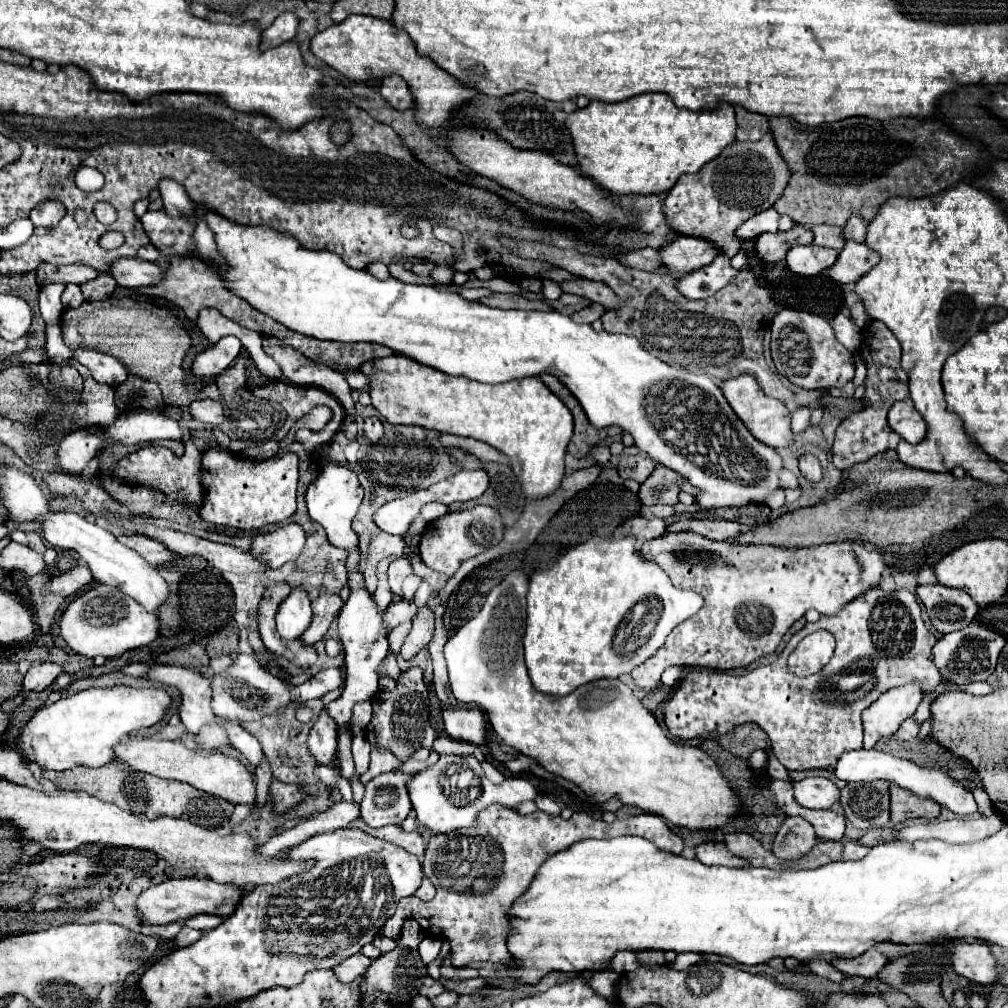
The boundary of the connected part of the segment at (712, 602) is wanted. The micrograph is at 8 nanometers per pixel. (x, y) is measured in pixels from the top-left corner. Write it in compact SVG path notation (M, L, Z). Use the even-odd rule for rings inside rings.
M692 532L672 534L652 538L642 544L640 554L644 560L660 564L660 568L670 576L672 584L680 590L696 590L704 598L704 606L680 626L676 626L666 644L648 658L644 664L632 670L632 678L640 688L654 688L660 684L660 676L668 666L700 666L712 670L732 670L744 668L772 654L782 634L804 616L806 610L816 608L820 614L836 614L844 604L860 596L862 592L878 586L882 576L882 554L878 550L866 550L858 542L834 542L810 548L776 548L776 546L740 546L736 542L716 542Z

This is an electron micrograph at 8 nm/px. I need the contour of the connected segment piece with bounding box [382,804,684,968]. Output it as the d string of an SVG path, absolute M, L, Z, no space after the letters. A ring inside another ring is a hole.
M492 804L480 812L476 826L460 828L448 834L436 834L436 840L432 840L422 862L428 880L436 886L434 900L424 902L416 896L402 898L394 916L386 920L382 934L398 940L404 920L414 918L428 936L450 942L454 968L464 968L470 962L484 960L512 964L512 956L506 948L506 936L510 932L508 912L512 902L528 890L542 862L578 840L616 838L626 834L646 838L672 854L682 854L684 850L682 838L668 828L664 818L654 814L640 814L608 824L584 812L576 812L572 818L564 820L562 816L552 816L542 810L518 814L512 808Z

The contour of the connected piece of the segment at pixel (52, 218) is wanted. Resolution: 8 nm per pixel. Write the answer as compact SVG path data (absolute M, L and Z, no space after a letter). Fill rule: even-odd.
M46 200L44 204L38 204L32 214L30 220L34 222L34 226L44 226L44 228L52 228L56 226L56 222L60 222L60 218L66 214L66 208L58 202L58 200Z

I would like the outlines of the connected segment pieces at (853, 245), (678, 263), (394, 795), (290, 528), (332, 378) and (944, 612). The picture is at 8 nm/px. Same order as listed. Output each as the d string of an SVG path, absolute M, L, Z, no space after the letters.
M846 240L842 252L838 254L836 264L828 270L828 276L838 284L852 284L866 272L870 272L872 266L878 264L878 260L880 256L866 244Z
M678 236L672 244L660 248L660 262L672 274L684 274L708 266L718 256L718 250L700 238Z
M386 772L372 778L360 804L360 818L372 828L402 824L402 820L412 810L406 790L406 782L410 778L412 774L402 772Z
M300 524L280 526L276 532L258 534L252 538L250 552L256 552L264 564L270 568L280 568L282 564L296 560L306 544L306 532Z
M264 336L262 348L270 358L274 358L274 362L282 368L282 374L290 382L298 386L316 386L326 390L346 408L348 414L354 416L354 400L350 396L350 386L340 372L328 368L326 364L312 362L310 358L302 356L298 350L294 350L292 346L286 346L278 338Z
M922 584L916 588L916 596L926 606L930 622L940 634L968 626L978 614L976 602L964 590L944 584Z

